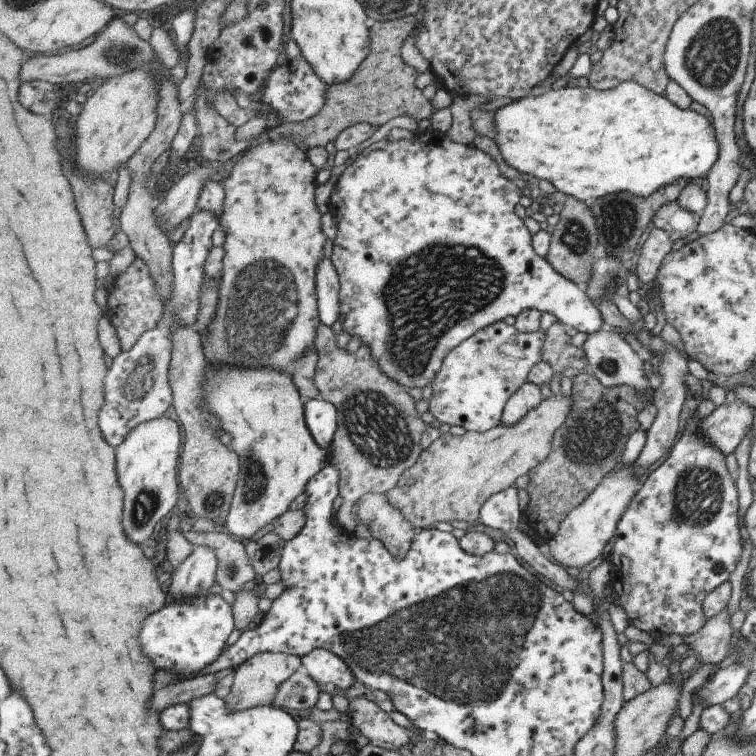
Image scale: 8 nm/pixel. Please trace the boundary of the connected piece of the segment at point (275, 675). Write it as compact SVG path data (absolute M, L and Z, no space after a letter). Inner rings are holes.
M260 653L240 665L234 672L232 692L225 698L234 711L245 711L254 707L274 705L279 690L289 678L305 669L305 659L298 655L284 653Z

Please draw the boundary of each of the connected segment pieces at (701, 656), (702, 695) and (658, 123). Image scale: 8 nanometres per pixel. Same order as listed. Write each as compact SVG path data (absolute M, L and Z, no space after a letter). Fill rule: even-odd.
M726 606L716 616L709 618L699 631L684 637L683 643L699 662L718 664L728 655L733 633L730 617Z
M740 661L726 666L726 668L718 669L703 683L701 690L698 688L695 692L698 704L704 709L721 705L737 695L748 677L749 669L742 665Z
M634 81L623 82L605 91L592 86L562 87L538 96L528 95L498 109L495 125L495 141L508 165L540 181L540 186L547 181L552 189L585 203L620 192L646 198L678 179L702 181L719 157L716 130L704 116L692 109L678 108L666 96L658 95Z

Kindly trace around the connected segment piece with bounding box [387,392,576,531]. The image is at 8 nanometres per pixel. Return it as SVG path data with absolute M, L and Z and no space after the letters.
M575 395L550 396L518 424L465 435L442 434L426 449L420 460L409 468L396 488L387 492L390 502L399 508L417 530L434 529L440 522L478 521L481 510L491 498L514 487L516 482L547 461L553 453L557 432L566 424L575 406Z

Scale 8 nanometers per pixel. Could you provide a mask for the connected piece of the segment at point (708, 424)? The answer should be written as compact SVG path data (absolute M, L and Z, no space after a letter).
M738 399L729 405L716 406L713 413L697 424L697 434L722 454L733 453L744 435L752 430L753 410Z

